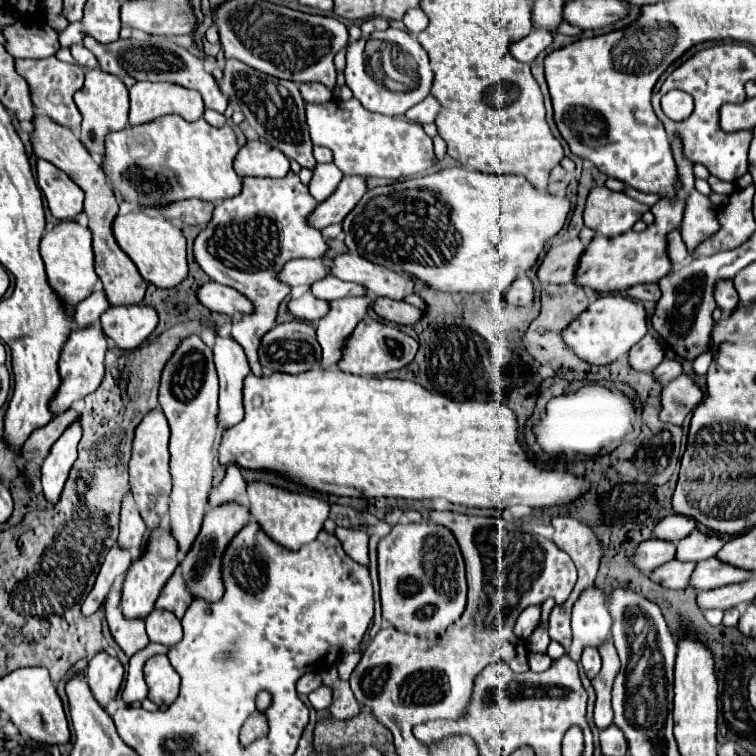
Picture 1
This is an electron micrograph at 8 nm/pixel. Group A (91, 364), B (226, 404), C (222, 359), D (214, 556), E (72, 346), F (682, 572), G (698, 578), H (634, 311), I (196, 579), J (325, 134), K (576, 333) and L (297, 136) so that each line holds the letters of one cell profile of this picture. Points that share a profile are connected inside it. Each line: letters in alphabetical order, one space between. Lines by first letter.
A E
B C
D I
F
G
H K
J
L

